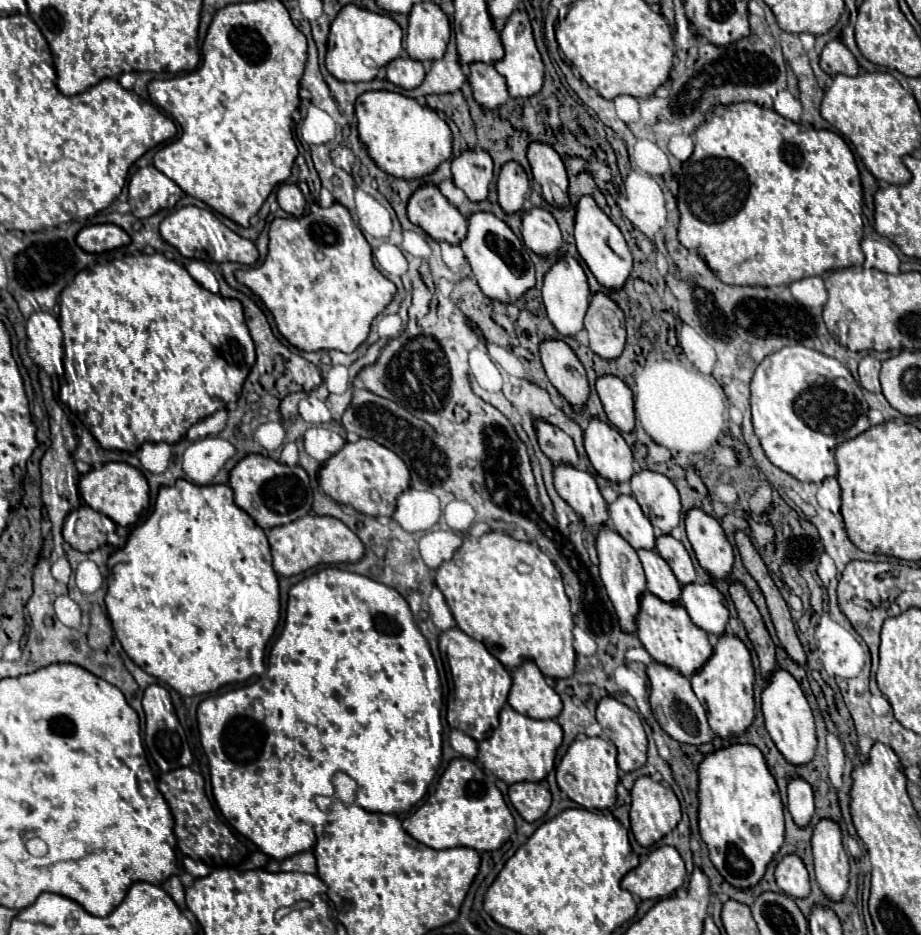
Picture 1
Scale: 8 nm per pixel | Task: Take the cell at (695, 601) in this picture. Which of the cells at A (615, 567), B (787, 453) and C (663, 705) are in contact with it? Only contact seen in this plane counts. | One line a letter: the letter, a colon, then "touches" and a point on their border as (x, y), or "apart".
A: apart
B: apart
C: apart

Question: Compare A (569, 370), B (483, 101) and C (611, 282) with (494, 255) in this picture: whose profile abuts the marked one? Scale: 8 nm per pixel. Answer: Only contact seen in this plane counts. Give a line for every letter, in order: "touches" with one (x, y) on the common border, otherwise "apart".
A: apart
B: apart
C: apart

